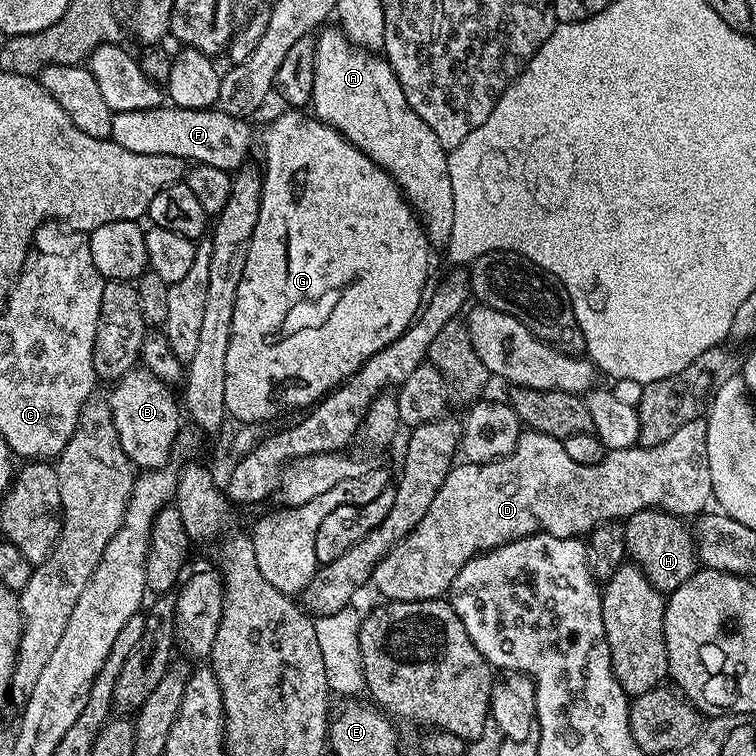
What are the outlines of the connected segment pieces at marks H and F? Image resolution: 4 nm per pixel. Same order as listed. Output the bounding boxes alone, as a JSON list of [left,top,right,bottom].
[[623,508,698,594],[110,106,254,166]]

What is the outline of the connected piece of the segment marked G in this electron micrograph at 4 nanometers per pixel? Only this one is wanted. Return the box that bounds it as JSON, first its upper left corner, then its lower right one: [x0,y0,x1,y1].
[224,110,430,426]

